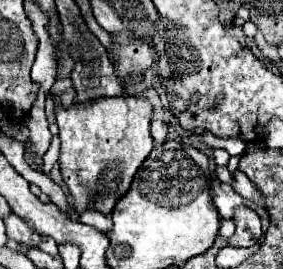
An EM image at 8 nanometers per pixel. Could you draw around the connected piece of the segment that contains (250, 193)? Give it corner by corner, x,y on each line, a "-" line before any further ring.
237,171
233,177
235,177
233,189
235,189
235,191
239,191
239,193
241,193
241,197
245,197
245,199
249,199
249,201
253,201
253,203
261,205
261,207
265,207
265,195
257,189
257,185
255,185
255,183
251,183
251,181
249,181
249,177
247,177
245,173

